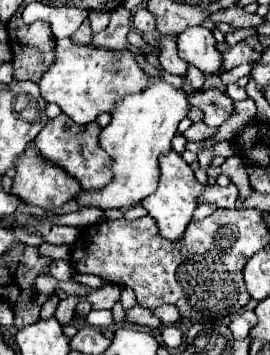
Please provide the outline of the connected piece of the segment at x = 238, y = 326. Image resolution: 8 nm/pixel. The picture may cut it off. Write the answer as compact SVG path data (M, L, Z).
M240 315L238 319L234 319L234 321L230 323L230 331L232 331L234 339L246 339L250 327L252 327L252 325L250 325L250 321L248 321L244 315Z

